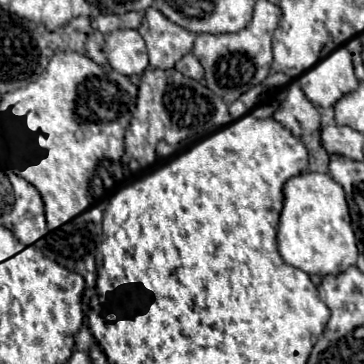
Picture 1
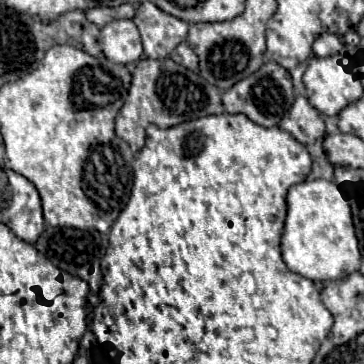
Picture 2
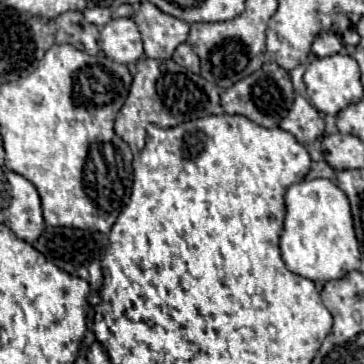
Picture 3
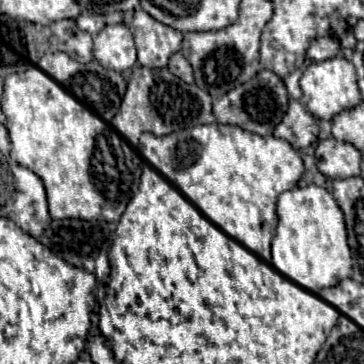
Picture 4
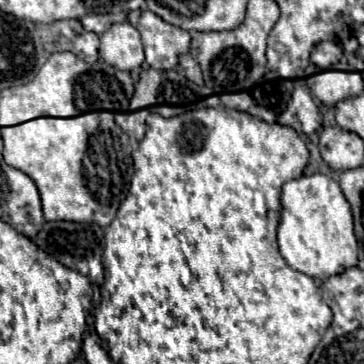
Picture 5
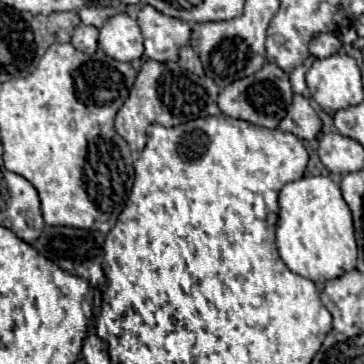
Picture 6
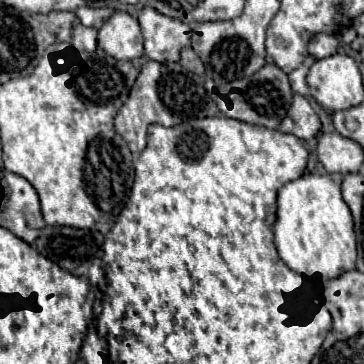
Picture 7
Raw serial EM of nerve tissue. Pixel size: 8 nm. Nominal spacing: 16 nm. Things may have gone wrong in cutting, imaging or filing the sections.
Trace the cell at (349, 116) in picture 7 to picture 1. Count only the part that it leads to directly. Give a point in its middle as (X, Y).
(362, 109)

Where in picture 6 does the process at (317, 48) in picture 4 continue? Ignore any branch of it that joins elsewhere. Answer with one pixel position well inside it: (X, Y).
(322, 45)

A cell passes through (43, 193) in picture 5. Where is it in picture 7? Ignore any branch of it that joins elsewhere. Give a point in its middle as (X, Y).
(57, 127)

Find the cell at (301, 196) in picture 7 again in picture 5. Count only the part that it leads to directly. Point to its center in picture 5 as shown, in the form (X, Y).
(316, 238)

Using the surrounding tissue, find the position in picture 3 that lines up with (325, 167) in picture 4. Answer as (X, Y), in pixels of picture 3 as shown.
(331, 160)

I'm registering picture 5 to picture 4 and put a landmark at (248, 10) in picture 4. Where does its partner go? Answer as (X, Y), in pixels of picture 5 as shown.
(255, 13)

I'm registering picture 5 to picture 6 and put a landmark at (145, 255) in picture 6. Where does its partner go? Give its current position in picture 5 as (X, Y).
(145, 249)

